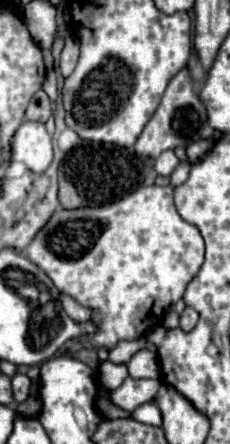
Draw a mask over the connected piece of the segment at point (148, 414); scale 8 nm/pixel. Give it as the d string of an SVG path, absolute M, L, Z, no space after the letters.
M148 402L148 404L142 404L140 408L136 408L132 412L132 418L142 424L148 424L148 426L162 426L162 414L154 402Z

